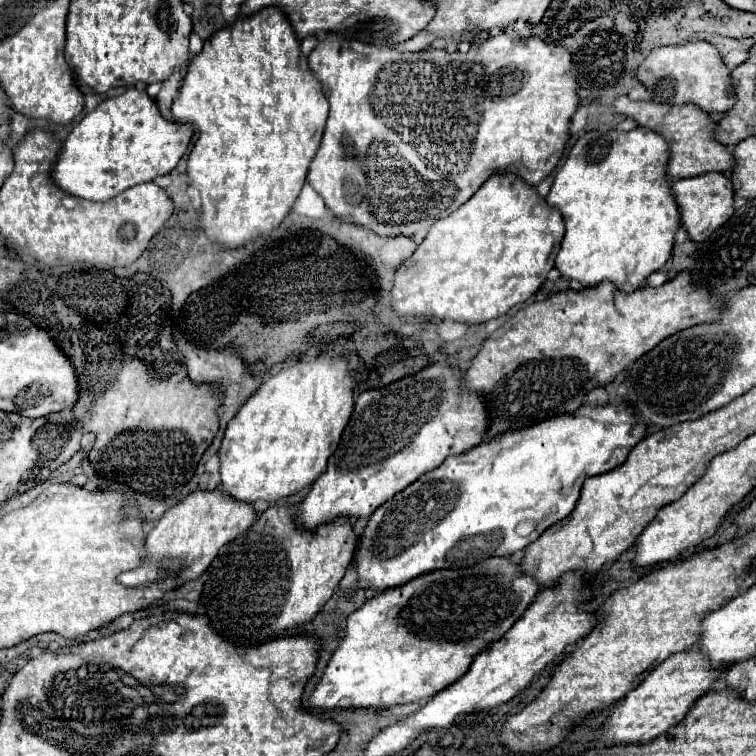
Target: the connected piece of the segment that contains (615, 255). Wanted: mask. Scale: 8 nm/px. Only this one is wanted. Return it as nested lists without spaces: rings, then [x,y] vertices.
[[[635,127],[633,131],[587,131],[577,139],[569,157],[555,173],[547,205],[559,209],[565,223],[565,237],[555,257],[555,269],[563,279],[579,281],[583,289],[611,281],[621,293],[633,293],[653,271],[661,269],[671,255],[673,235],[681,227],[677,203],[665,175],[669,145],[653,131]]]

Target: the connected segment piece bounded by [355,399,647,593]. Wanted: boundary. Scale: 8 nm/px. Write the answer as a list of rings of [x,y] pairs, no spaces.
[[[617,399],[605,407],[583,405],[573,415],[559,415],[557,419],[537,423],[537,427],[513,431],[501,435],[501,439],[493,439],[493,443],[481,443],[467,453],[447,457],[437,469],[421,475],[369,517],[355,551],[359,585],[373,593],[383,593],[431,571],[465,569],[491,557],[511,557],[515,551],[523,551],[529,543],[539,539],[547,527],[573,511],[587,477],[621,465],[645,433],[647,427],[637,423],[637,419],[621,407],[621,399]]]

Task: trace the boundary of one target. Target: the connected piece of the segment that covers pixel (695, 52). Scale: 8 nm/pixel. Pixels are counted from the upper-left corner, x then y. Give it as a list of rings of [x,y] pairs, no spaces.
[[[707,41],[655,47],[639,65],[637,79],[653,93],[655,103],[693,103],[707,113],[725,113],[729,107],[733,107],[733,85],[729,83],[729,69],[723,65],[717,49]]]

